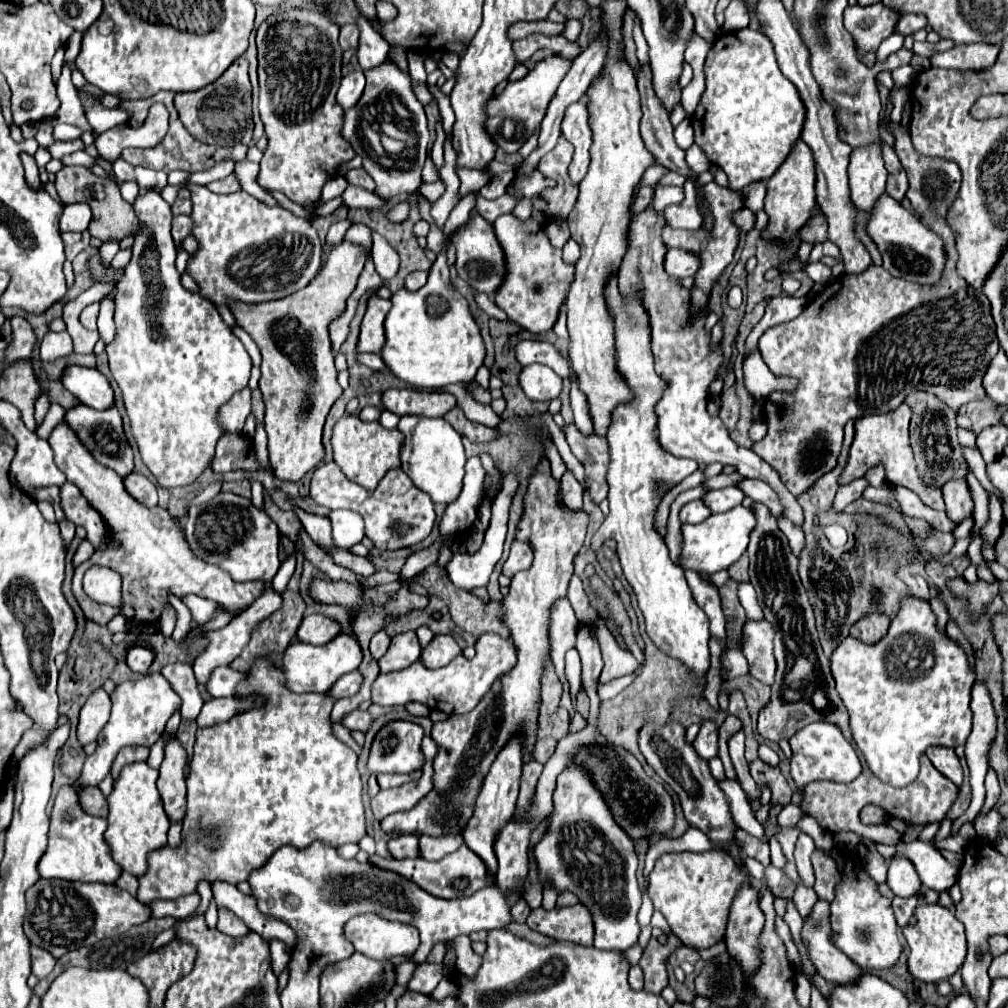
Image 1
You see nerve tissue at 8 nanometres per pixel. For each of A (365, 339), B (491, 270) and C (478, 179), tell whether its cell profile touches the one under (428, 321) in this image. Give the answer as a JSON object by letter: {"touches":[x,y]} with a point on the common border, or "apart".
{"A":{"touches":[383,325]},"B":{"touches":[456,230]},"C":{"touches":[468,192]}}

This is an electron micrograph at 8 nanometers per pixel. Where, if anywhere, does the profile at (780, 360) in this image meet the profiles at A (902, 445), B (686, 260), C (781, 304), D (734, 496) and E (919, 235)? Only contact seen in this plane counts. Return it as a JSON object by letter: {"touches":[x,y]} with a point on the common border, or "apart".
{"A":{"touches":[879,412]},"B":"apart","C":{"touches":[783,321]},"D":"apart","E":{"touches":[945,259]}}

